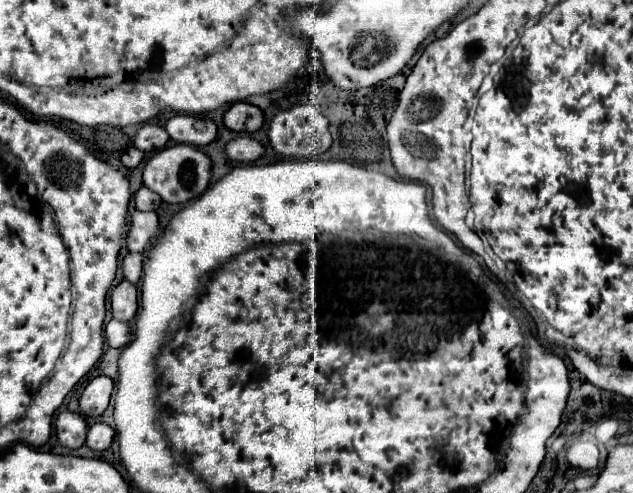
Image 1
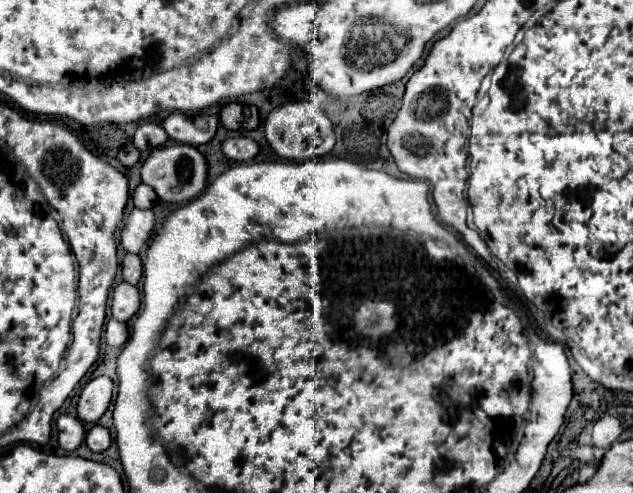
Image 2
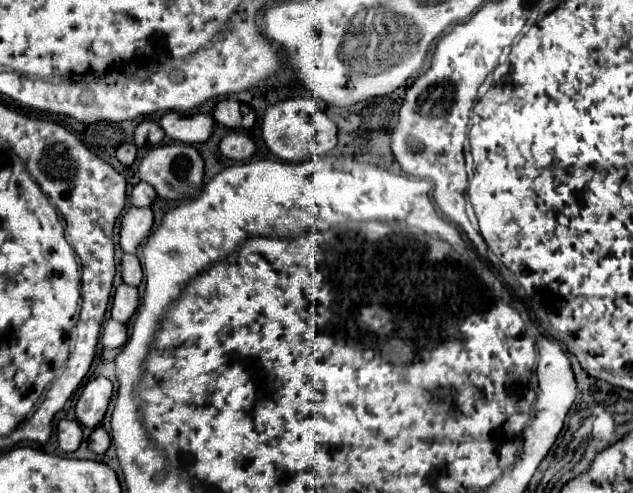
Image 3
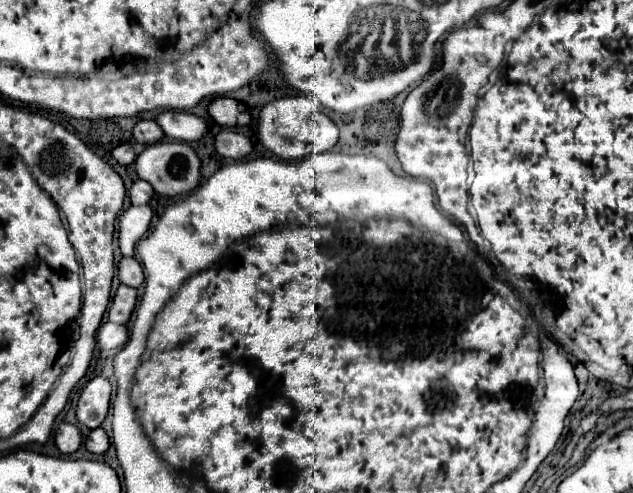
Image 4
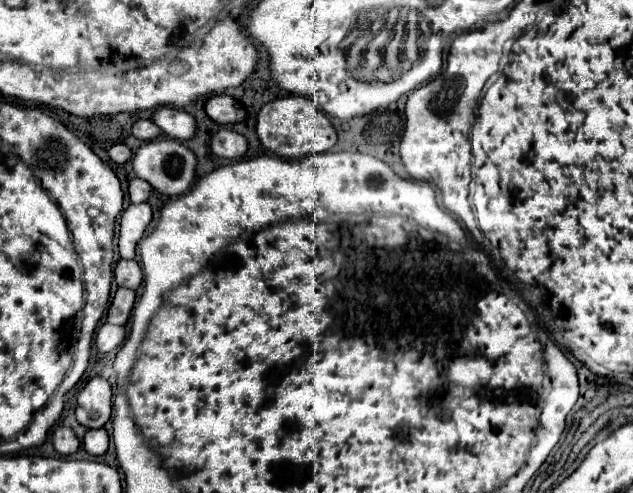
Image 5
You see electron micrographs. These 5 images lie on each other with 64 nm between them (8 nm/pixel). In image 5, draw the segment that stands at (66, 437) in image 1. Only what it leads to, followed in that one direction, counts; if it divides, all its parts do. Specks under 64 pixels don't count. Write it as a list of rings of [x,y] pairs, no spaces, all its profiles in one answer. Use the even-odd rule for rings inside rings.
[[[60,426],[60,428],[56,428],[54,434],[52,434],[52,446],[54,446],[54,450],[56,450],[58,454],[68,456],[68,454],[74,454],[74,452],[78,450],[80,442],[78,442],[76,434],[72,432],[72,428]]]

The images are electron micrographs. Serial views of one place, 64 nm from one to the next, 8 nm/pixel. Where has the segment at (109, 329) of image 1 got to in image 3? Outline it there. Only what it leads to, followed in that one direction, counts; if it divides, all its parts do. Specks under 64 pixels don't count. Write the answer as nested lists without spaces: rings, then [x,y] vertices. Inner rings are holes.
[[[108,320],[104,324],[100,340],[102,340],[104,348],[122,348],[128,340],[128,330],[126,330],[124,324],[120,324],[116,320]]]

